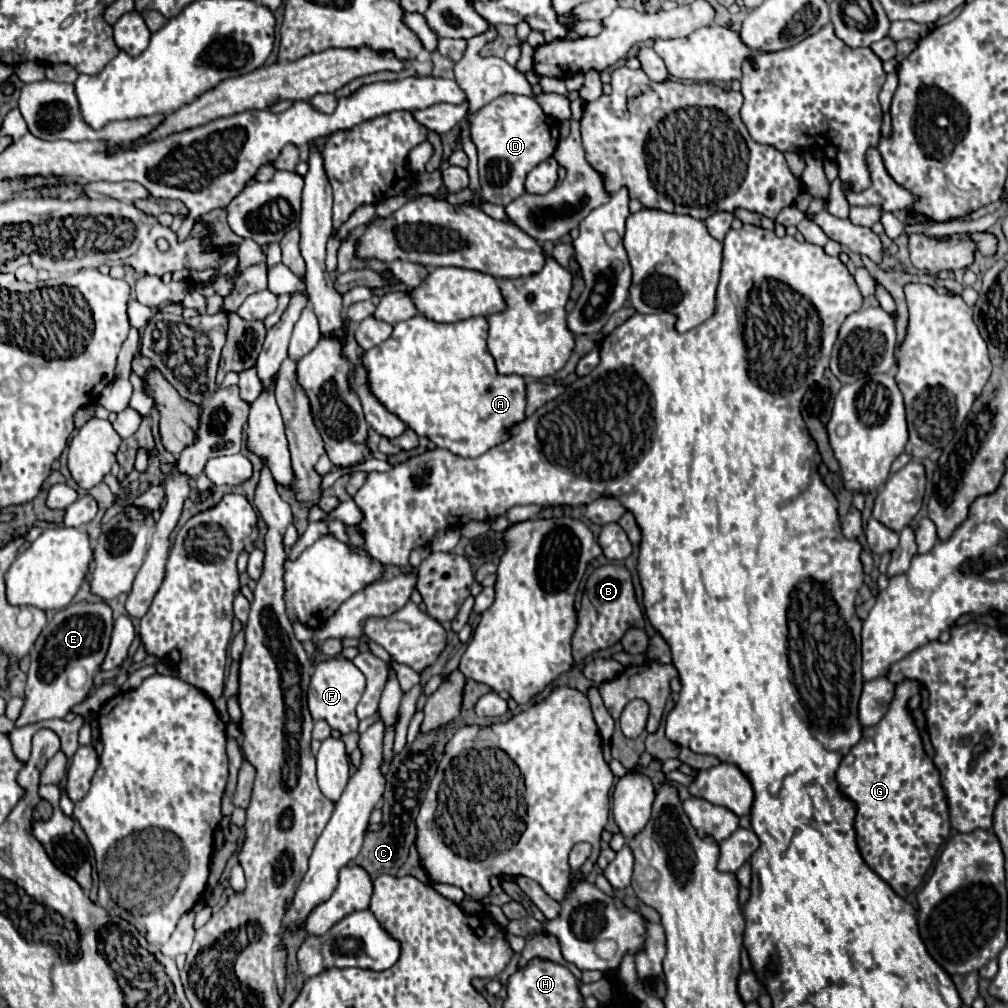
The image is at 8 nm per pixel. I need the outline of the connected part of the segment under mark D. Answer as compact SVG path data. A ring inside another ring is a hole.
M505 94L471 116L471 140L479 152L483 198L489 204L505 206L525 192L525 176L537 164L553 156L559 142L559 122L547 116L531 96Z

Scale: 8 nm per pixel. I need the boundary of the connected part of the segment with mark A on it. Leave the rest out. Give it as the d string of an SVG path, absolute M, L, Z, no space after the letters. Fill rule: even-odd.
M419 314L419 316L413 316L411 320L395 324L391 336L385 342L381 342L379 346L373 346L361 354L361 364L363 364L363 368L367 368L369 390L391 414L395 414L397 418L401 418L401 422L405 422L411 430L415 430L417 436L427 436L439 448L445 448L445 450L449 450L457 456L463 456L463 458L477 458L477 456L485 454L489 448L509 440L511 428L515 424L519 424L521 420L525 420L525 414L523 414L525 412L525 380L521 376L503 376L497 372L497 368L493 364L493 356L489 356L489 350L487 350L487 328L489 328L489 324L483 316L467 318L467 320L461 320L455 324L441 324L441 322L427 320L425 316Z

